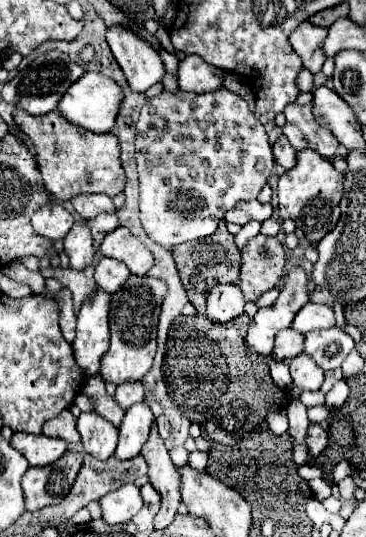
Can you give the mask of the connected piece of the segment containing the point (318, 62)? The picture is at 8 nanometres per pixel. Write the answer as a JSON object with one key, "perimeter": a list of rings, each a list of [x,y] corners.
{"perimeter":[[[308,21],[300,23],[300,27],[290,35],[292,49],[302,59],[302,65],[312,73],[318,73],[324,63],[324,53],[322,53],[324,35],[326,35],[326,29],[312,27],[312,23]]]}

